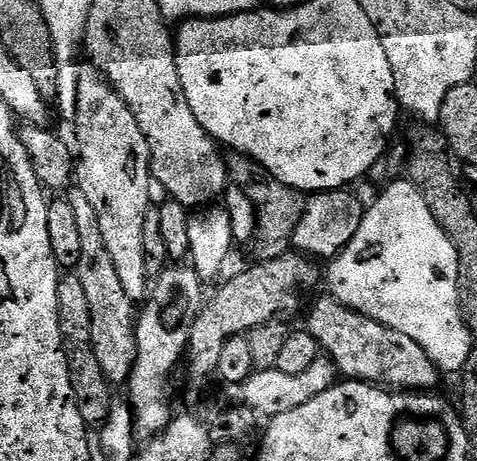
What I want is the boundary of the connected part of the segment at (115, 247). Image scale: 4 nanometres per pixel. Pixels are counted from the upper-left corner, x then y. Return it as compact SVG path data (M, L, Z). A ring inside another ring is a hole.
M92 66L81 67L80 75L76 77L74 127L76 144L80 147L74 175L78 191L86 194L86 202L94 206L104 248L110 250L114 270L118 270L118 278L126 294L130 294L133 302L143 301L150 288L146 250L143 249L144 219L152 204L152 153L148 150L148 140L134 114L130 114L126 102Z

